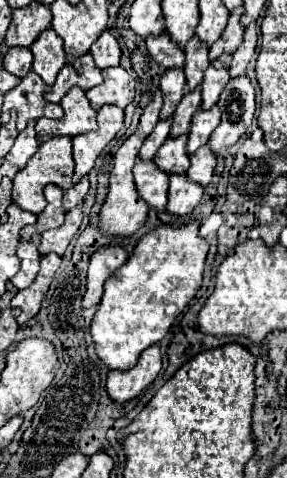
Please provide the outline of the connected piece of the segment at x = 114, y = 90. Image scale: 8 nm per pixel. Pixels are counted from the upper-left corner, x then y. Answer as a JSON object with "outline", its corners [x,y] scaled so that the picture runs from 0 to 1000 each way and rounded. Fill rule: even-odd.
{"outline":[[[425,138],[355,146],[362,172],[300,192],[300,205],[328,230],[348,230],[369,218],[439,226],[474,201],[474,167]]]}

